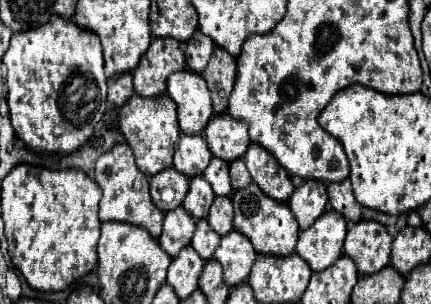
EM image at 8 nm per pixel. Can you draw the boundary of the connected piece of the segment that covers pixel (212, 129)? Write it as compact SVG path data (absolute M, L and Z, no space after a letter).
M218 113L208 121L204 129L204 139L212 155L228 163L240 159L250 145L248 125L244 125L244 121L240 119L230 117L228 113Z

